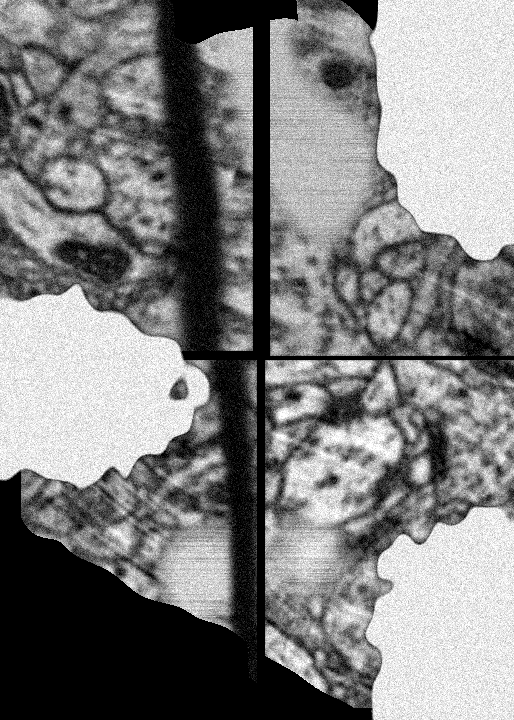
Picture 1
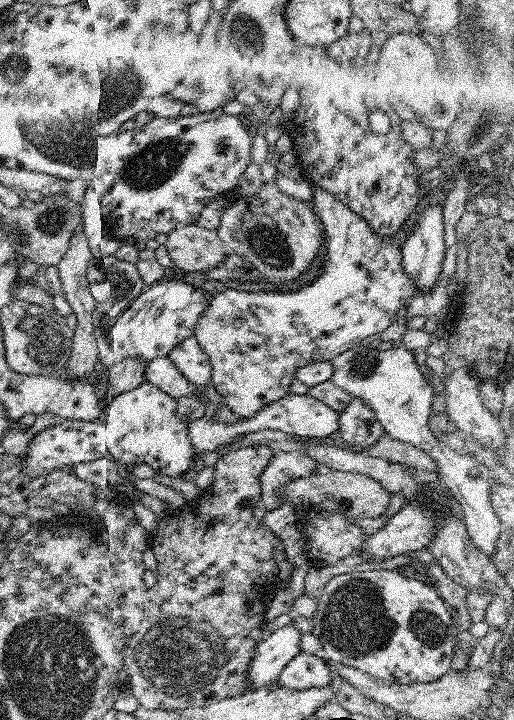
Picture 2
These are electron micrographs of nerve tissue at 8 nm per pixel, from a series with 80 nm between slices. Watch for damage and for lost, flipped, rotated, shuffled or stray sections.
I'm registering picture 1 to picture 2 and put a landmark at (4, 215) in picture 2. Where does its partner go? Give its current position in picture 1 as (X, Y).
(77, 510)

